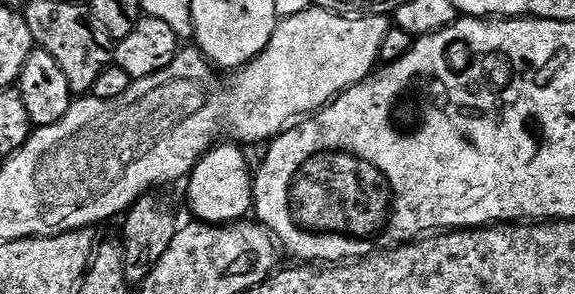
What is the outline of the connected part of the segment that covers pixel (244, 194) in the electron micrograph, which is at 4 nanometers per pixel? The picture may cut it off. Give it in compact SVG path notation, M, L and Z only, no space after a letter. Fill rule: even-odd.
M219 142L202 155L188 177L186 200L194 211L193 219L204 224L230 224L247 219L254 207L252 164L234 142Z

